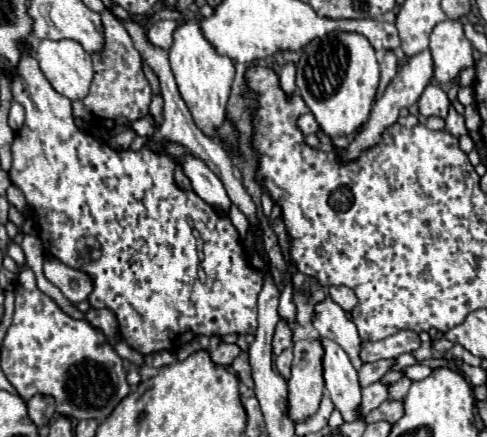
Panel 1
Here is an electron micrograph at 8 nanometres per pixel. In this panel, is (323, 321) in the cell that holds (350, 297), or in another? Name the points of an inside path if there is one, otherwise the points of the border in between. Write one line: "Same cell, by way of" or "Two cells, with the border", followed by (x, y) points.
Two cells, with the border (327, 295), (330, 295), (330, 298), (332, 298), (332, 300), (334, 300), (336, 304), (339, 304), (345, 311), (347, 311), (349, 315)

